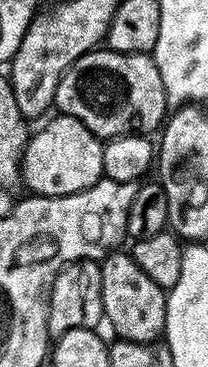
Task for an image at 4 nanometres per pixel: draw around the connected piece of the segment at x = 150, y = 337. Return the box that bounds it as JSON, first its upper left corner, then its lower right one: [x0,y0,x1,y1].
[100,250,168,344]

